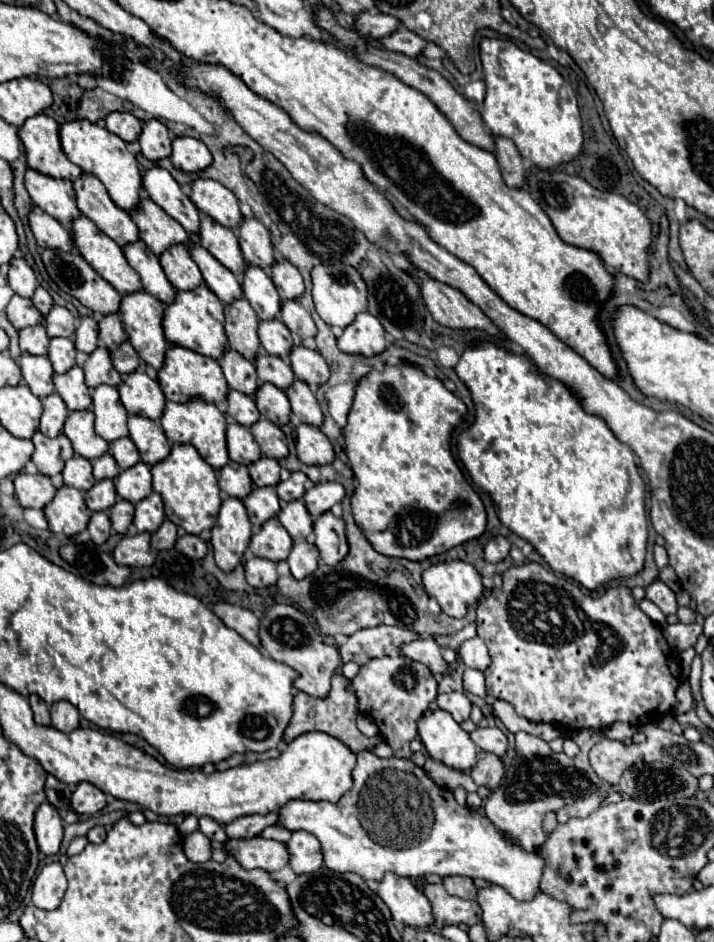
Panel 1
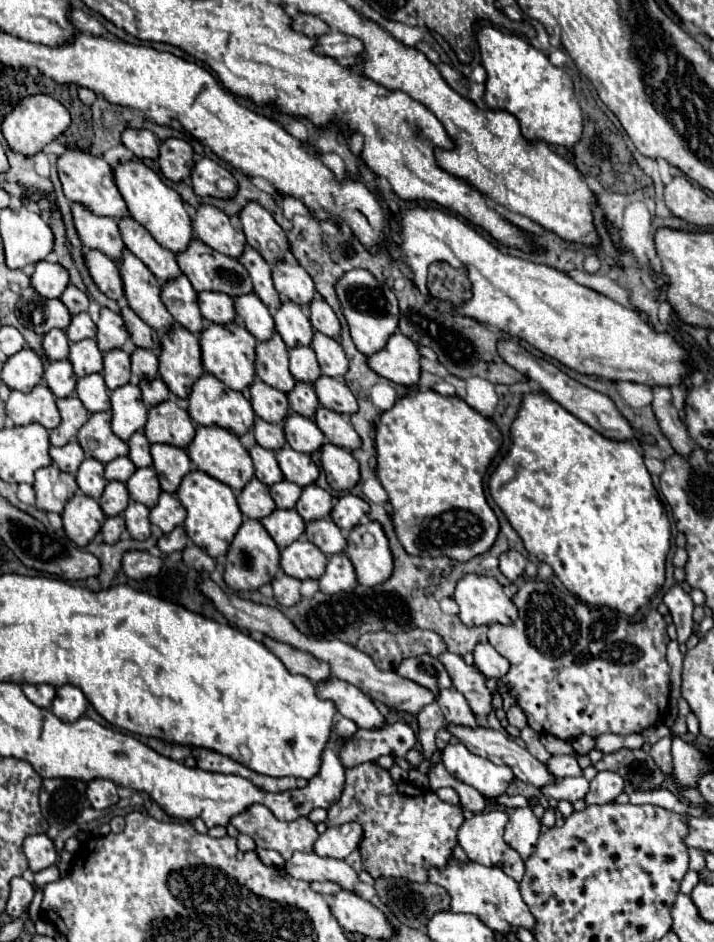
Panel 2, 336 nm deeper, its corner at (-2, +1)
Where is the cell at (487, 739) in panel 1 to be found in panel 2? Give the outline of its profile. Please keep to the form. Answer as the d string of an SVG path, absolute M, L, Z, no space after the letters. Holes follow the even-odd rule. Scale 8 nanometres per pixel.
M455 687L439 691L437 703L439 703L447 723L451 723L451 725L463 725L463 727L477 727L473 711L469 709L465 697Z

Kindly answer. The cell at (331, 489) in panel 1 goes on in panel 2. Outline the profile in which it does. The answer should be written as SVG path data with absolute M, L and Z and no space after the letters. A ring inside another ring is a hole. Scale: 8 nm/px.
M351 493L343 495L337 499L333 511L331 511L331 519L335 521L335 525L341 529L341 531L351 531L363 515L367 515L369 511L369 505L367 501L363 501L361 497L355 497Z

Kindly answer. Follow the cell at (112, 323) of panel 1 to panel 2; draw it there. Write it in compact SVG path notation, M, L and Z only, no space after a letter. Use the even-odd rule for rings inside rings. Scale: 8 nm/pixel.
M135 347L131 353L131 371L139 377L157 377L157 355L151 349Z

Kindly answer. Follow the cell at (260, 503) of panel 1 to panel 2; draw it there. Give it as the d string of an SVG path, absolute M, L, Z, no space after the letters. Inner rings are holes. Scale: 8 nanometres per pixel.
M275 509L271 515L261 519L261 525L267 529L279 549L301 539L305 531L305 521L295 509Z

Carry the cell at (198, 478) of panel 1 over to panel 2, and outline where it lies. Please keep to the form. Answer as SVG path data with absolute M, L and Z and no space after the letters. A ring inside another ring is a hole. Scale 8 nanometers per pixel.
M195 469L183 477L183 481L177 489L177 497L183 503L183 507L187 509L185 531L187 531L189 539L197 547L201 547L205 553L209 553L211 557L225 555L233 535L237 533L239 525L243 523L243 515L237 507L237 499L235 499L235 493L231 491L231 487L209 477L203 471Z

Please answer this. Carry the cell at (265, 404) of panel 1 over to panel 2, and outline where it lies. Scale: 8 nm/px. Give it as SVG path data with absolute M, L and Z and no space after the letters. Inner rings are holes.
M289 413L285 417L283 431L285 431L285 441L295 451L307 453L307 455L313 453L313 451L317 451L321 447L323 439L325 439L313 419L297 415L297 413Z

